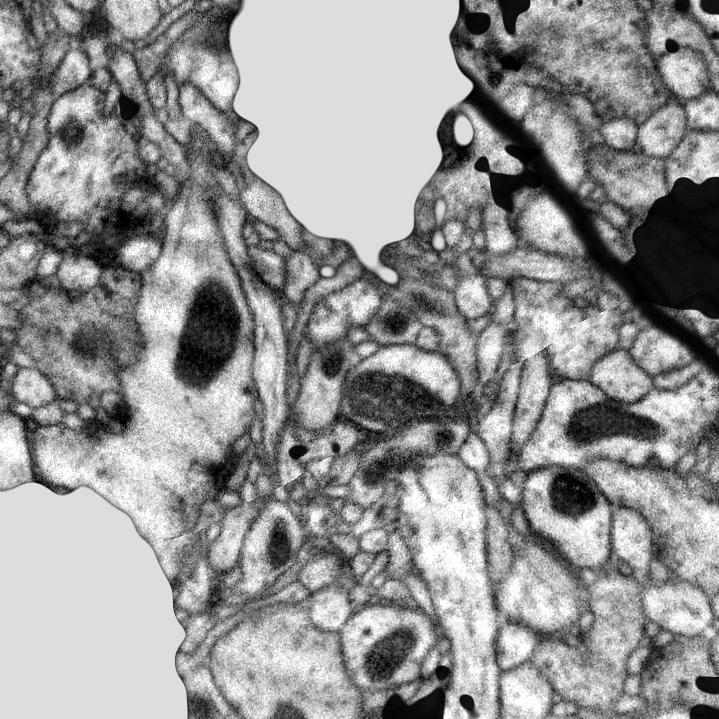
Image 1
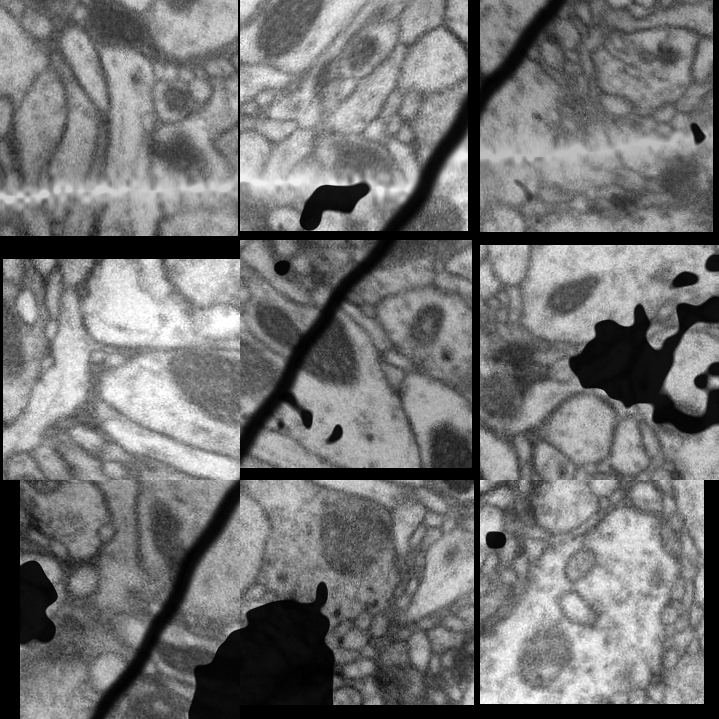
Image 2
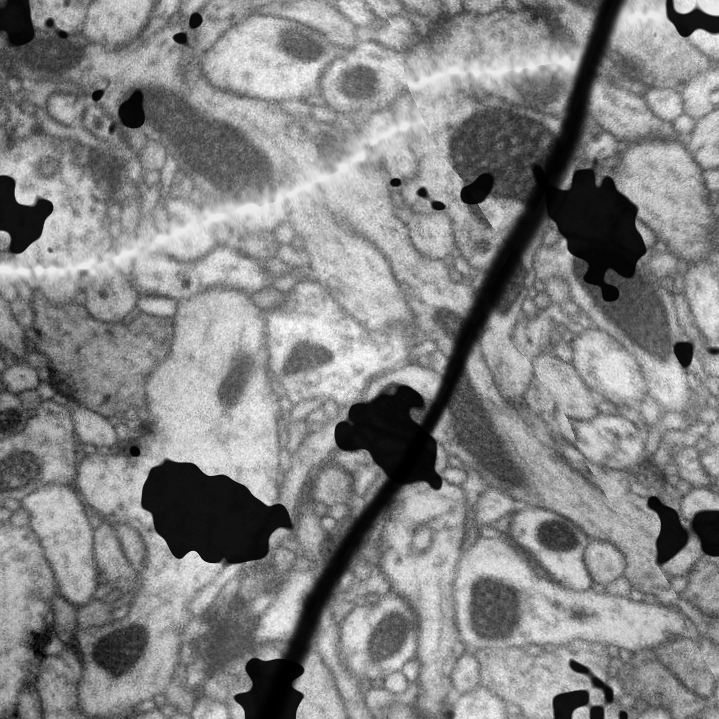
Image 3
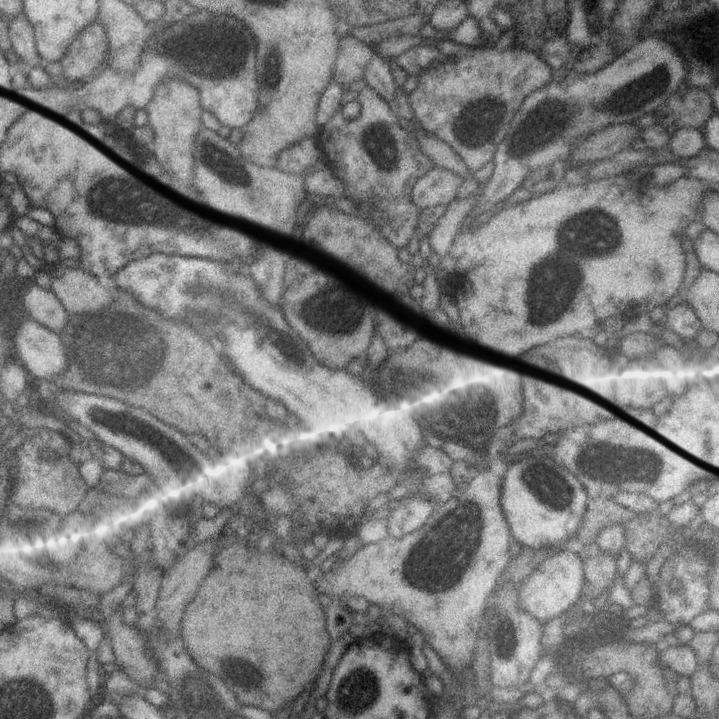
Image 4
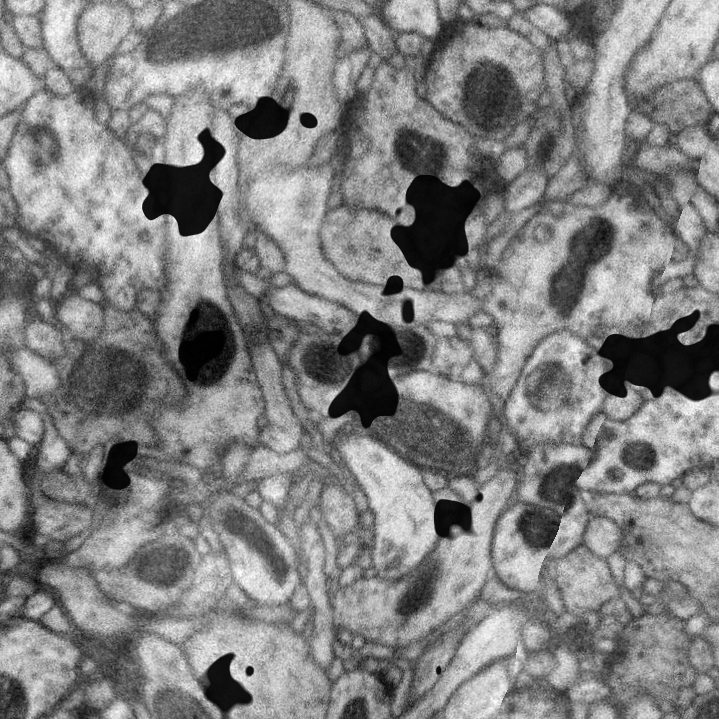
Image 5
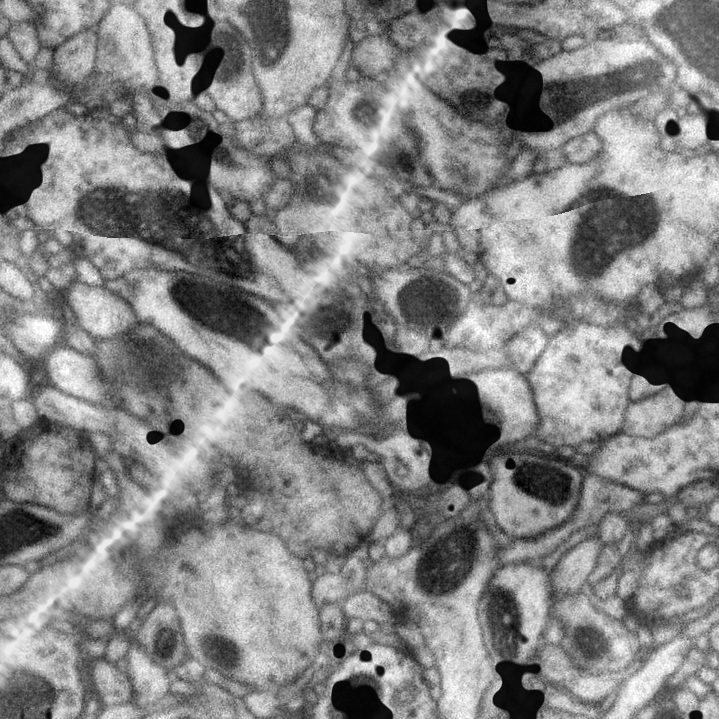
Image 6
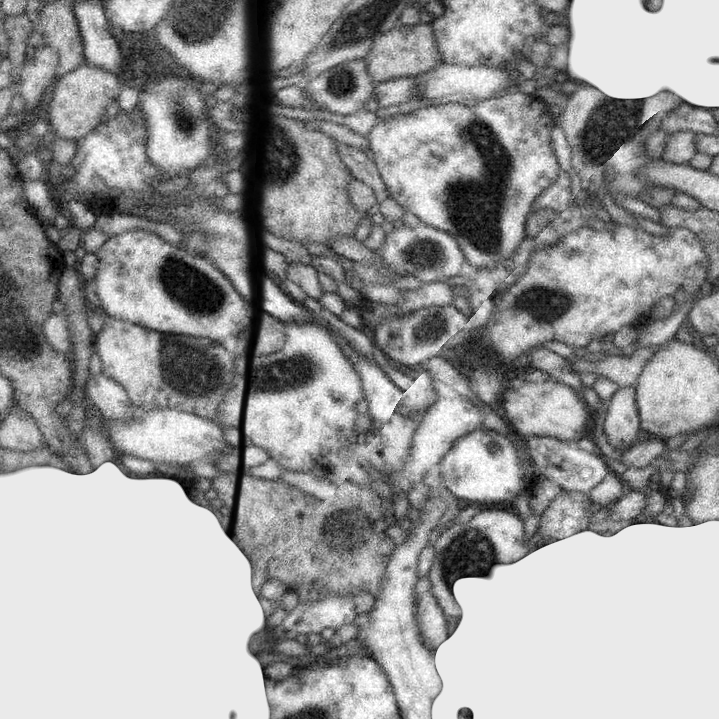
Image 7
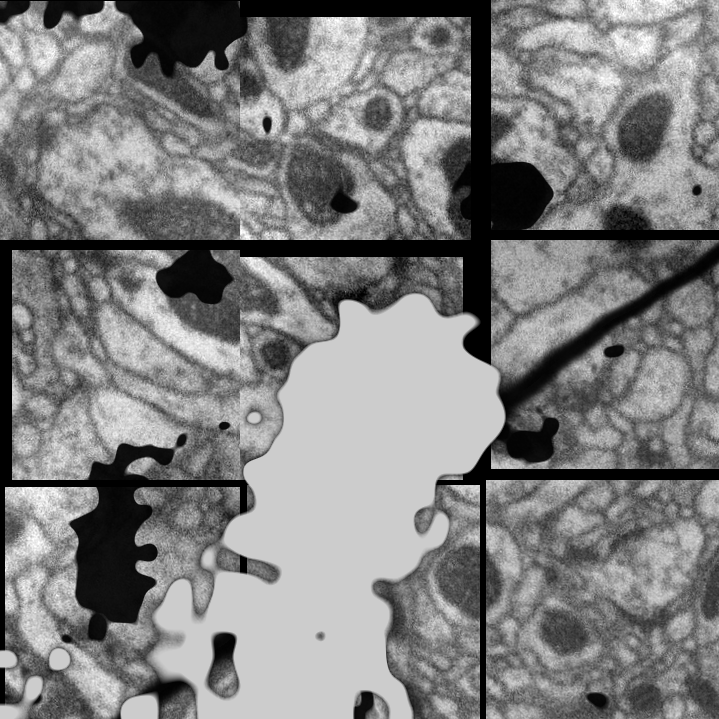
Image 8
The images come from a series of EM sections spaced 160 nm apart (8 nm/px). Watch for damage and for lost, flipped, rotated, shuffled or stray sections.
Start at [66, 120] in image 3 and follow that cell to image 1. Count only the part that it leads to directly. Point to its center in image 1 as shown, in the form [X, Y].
[76, 71]

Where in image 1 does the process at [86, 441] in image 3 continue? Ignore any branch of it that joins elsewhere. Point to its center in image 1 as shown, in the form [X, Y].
[32, 387]

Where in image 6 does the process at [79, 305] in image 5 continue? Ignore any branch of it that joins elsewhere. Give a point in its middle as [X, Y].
[105, 315]

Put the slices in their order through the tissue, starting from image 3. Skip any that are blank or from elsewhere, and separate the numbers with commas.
3, 1, 5, 4, 6, 8, 7, 2

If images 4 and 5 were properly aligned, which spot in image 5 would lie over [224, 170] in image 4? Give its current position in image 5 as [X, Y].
[232, 162]

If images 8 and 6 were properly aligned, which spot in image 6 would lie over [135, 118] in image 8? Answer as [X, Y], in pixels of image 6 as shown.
[114, 119]

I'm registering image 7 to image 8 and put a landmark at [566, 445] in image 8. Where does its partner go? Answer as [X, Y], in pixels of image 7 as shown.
[573, 463]

